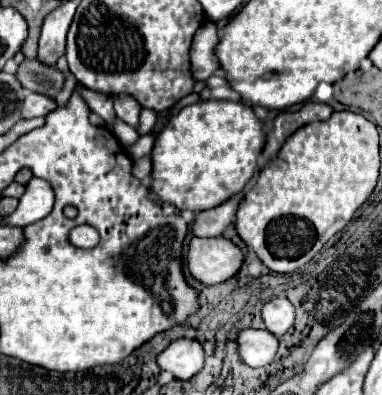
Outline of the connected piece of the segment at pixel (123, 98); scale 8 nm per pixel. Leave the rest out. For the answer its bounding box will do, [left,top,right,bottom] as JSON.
[115,94,141,126]

